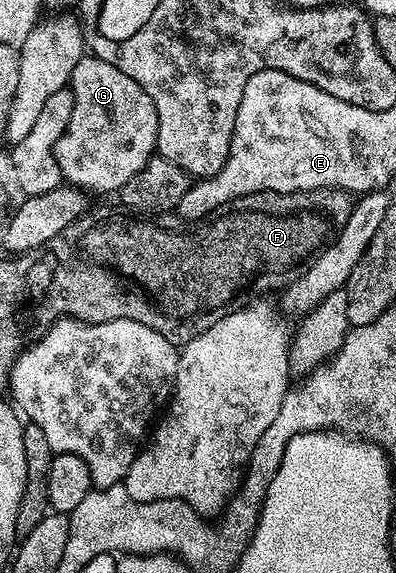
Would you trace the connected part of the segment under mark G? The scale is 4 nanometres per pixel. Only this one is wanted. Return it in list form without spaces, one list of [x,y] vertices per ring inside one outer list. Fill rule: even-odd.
[[[83,54],[80,62],[76,62],[68,87],[74,95],[72,118],[68,118],[68,126],[54,147],[62,179],[67,185],[91,193],[117,193],[155,155],[156,106],[152,106],[152,98],[124,70],[116,70],[116,66],[93,54]]]

